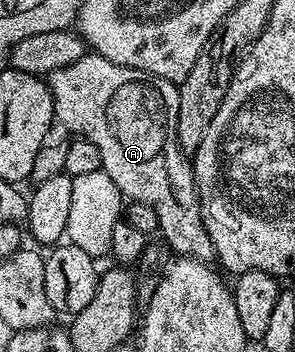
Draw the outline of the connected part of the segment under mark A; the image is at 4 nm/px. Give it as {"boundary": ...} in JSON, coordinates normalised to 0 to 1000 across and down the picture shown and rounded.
{"boundary":[[[292,151],[244,185],[180,202],[159,216],[156,233],[176,259],[186,347],[224,355],[247,386],[305,401],[319,423],[332,423],[346,483],[386,514],[424,568],[508,582],[508,594],[522,594],[539,665],[566,690],[573,716],[610,730],[715,739],[732,710],[678,616],[671,517],[651,500],[651,474],[637,466],[647,460],[610,435],[597,386],[607,244],[532,213],[498,213],[492,202],[386,185],[386,173],[359,173],[359,162],[322,151]]]}

